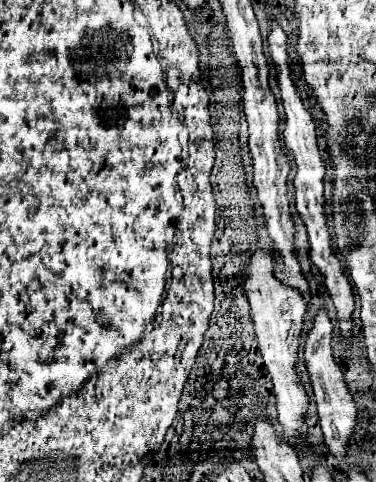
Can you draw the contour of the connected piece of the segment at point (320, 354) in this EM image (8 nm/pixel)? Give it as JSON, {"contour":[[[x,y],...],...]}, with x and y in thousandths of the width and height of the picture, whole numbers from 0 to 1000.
{"contour":[[[848,641],[838,662],[832,662],[832,683],[822,683],[816,691],[816,707],[811,707],[811,753],[816,753],[816,770],[822,770],[822,786],[838,811],[838,832],[843,832],[843,853],[848,853],[848,882],[859,890],[859,911],[864,923],[875,927],[880,944],[907,948],[918,940],[918,927],[928,919],[928,907],[944,894],[944,861],[949,861],[949,844],[939,836],[934,815],[923,811],[923,799],[912,790],[912,770],[896,757],[896,749],[886,745],[886,720],[880,720],[880,699],[886,699],[886,674],[870,658],[870,641]]]}

